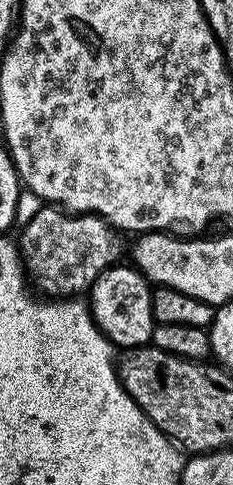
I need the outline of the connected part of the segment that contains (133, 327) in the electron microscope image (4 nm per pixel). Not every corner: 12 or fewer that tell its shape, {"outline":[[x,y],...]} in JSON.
{"outline":[[134,264],[93,282],[89,304],[112,345],[151,344],[153,286]]}

